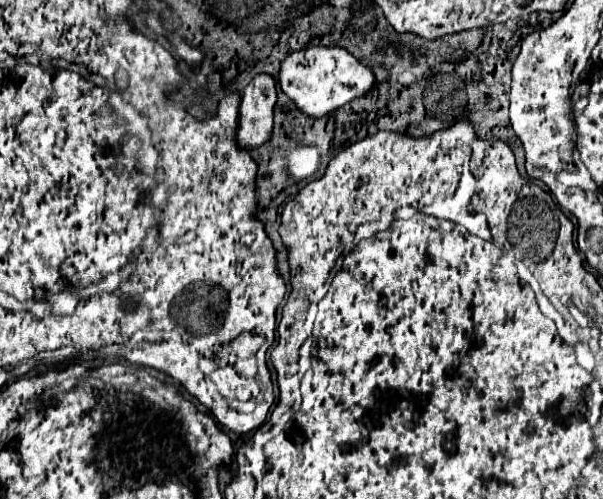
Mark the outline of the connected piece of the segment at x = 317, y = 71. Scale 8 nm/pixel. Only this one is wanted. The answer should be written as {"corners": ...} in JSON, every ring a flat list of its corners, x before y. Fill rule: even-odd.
{"corners":[[308,46,288,54,280,64,278,76,282,92,312,118,326,116,328,112,344,106,346,102,366,94,374,86,370,68,362,66,346,48,340,46]]}

